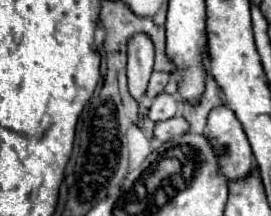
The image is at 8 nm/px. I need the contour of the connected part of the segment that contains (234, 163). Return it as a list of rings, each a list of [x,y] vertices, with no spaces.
[[[227,105],[211,109],[207,117],[207,139],[219,155],[219,173],[227,179],[239,179],[255,169],[247,135]]]

